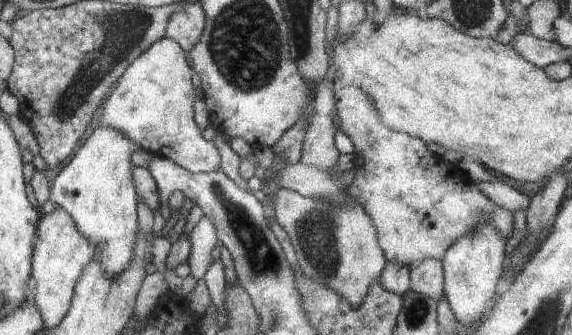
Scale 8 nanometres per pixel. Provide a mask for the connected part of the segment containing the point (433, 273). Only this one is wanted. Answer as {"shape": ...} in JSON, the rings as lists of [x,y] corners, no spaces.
{"shape":[[[428,258],[411,267],[409,290],[440,302],[444,296],[443,264],[436,258]]]}

